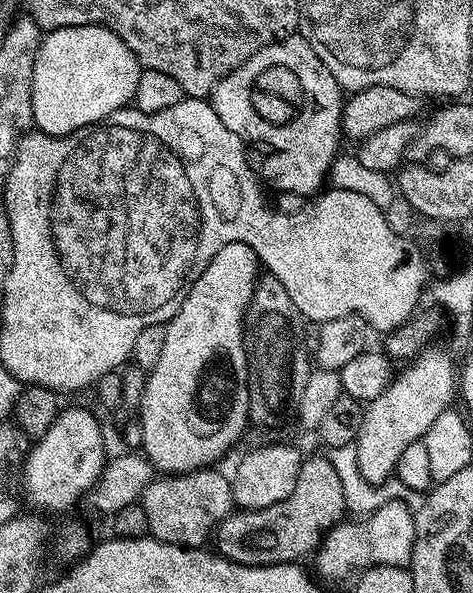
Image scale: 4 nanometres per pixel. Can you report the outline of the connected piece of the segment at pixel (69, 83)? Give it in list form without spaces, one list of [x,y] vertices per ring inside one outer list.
[[[69,26],[68,28],[49,31],[43,37],[40,48],[36,52],[36,68],[32,68],[32,116],[34,117],[34,126],[43,134],[51,134],[57,138],[62,138],[65,134],[71,134],[74,130],[104,120],[112,112],[129,107],[133,103],[136,84],[140,80],[142,71],[143,67],[139,66],[138,58],[128,48],[128,44],[124,44],[124,40],[120,40],[120,36],[116,36],[108,28],[103,26]]]

